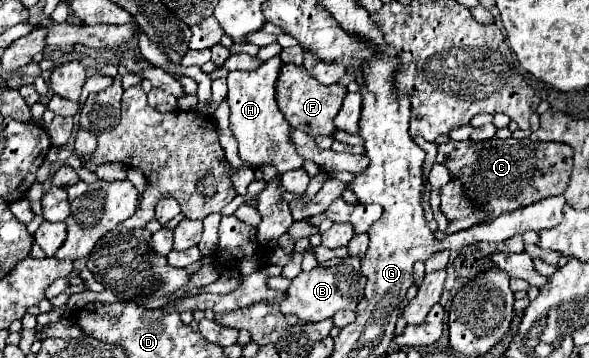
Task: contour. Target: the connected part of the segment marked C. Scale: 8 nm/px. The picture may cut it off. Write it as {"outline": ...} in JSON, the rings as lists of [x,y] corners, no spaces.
{"outline":[[[494,136],[494,138],[482,140],[482,142],[450,140],[448,144],[440,144],[440,162],[448,168],[452,180],[458,180],[464,184],[464,194],[474,204],[474,208],[484,212],[482,222],[492,222],[494,218],[498,218],[504,212],[514,212],[518,208],[524,208],[524,206],[544,200],[548,196],[562,194],[568,186],[568,178],[570,178],[570,170],[572,170],[572,148],[564,142],[532,142],[530,138],[500,140]]]}

